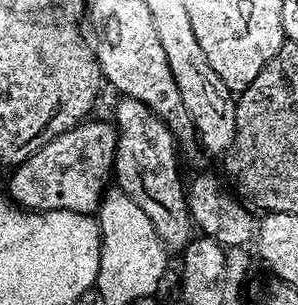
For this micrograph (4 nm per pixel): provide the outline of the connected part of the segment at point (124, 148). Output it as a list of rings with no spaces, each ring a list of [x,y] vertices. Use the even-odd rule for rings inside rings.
[[[121,97],[118,102],[113,118],[117,131],[113,164],[115,183],[118,182],[119,191],[134,198],[134,202],[142,207],[165,249],[175,254],[182,251],[194,235],[194,225],[187,207],[186,184],[184,180],[182,182],[176,158],[177,141],[169,128],[144,103],[128,97]]]

